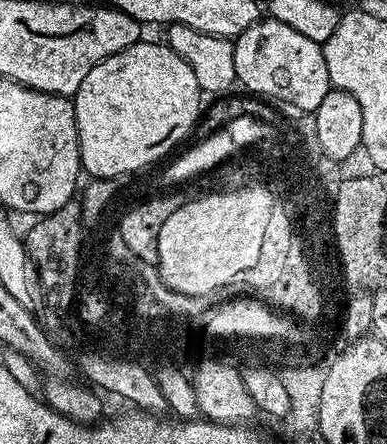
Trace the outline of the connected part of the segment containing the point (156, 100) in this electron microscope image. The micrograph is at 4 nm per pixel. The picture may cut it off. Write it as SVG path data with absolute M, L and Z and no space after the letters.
M141 41L122 49L122 53L106 57L86 73L86 81L82 81L74 96L81 168L87 174L89 171L92 179L120 179L131 171L140 171L158 162L163 155L171 156L197 126L202 114L200 99L202 92L190 65L186 65L186 61L163 42Z

